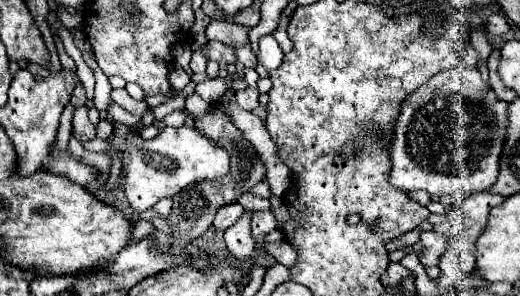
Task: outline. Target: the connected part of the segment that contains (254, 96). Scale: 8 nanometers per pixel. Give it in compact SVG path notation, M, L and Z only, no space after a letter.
M244 89L236 93L236 101L244 111L254 111L258 107L258 89Z

